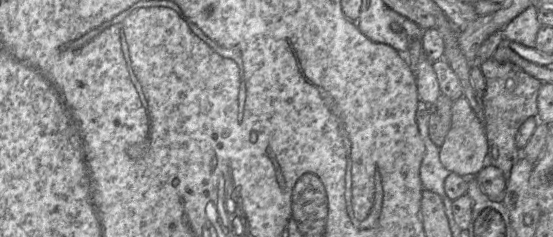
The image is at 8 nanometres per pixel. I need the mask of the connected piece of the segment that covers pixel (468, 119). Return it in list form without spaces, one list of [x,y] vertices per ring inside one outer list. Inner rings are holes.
[[[462,96],[453,101],[451,110],[451,127],[440,147],[439,160],[449,172],[469,178],[476,177],[486,165],[488,141],[484,124],[478,119],[468,101]]]

